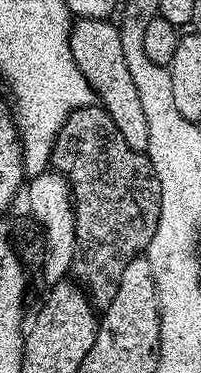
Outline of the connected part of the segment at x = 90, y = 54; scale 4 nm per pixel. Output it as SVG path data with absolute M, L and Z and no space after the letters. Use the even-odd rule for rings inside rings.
M76 20L71 26L71 58L74 66L83 72L85 80L96 93L98 104L107 110L108 115L117 123L117 129L131 149L146 150L149 143L149 119L141 107L141 95L129 75L125 65L125 50L121 47L119 26L114 20L85 21Z

